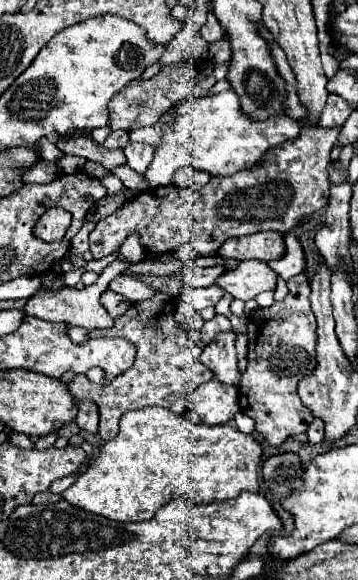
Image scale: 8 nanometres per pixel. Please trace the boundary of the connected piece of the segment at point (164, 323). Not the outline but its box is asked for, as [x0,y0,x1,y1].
[68,291,214,441]

